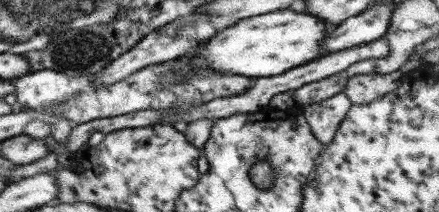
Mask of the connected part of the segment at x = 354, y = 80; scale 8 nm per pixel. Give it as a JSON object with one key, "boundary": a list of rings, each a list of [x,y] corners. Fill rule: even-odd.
{"boundary":[[[400,70],[391,73],[366,73],[347,76],[345,88],[341,93],[349,99],[351,104],[371,103],[385,93],[393,91],[399,84],[403,74]]]}

